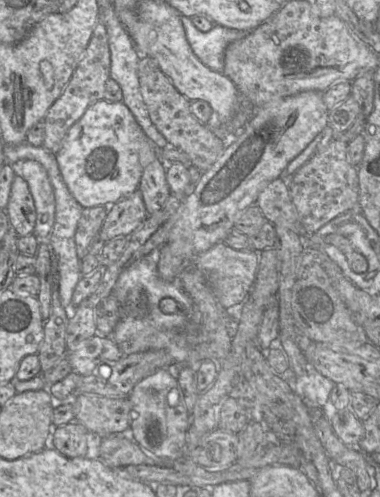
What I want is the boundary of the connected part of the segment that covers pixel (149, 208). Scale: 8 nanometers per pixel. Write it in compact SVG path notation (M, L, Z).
M155 159L143 168L138 190L148 215L160 210L171 193L165 174L166 171L159 159Z

